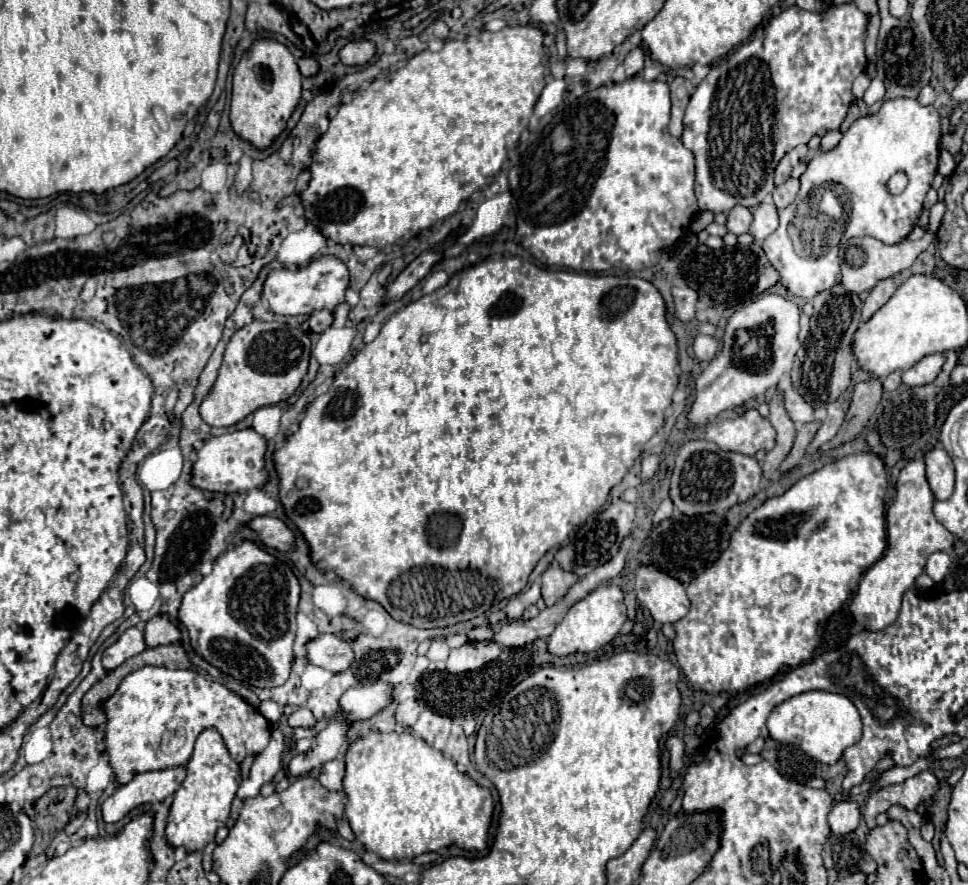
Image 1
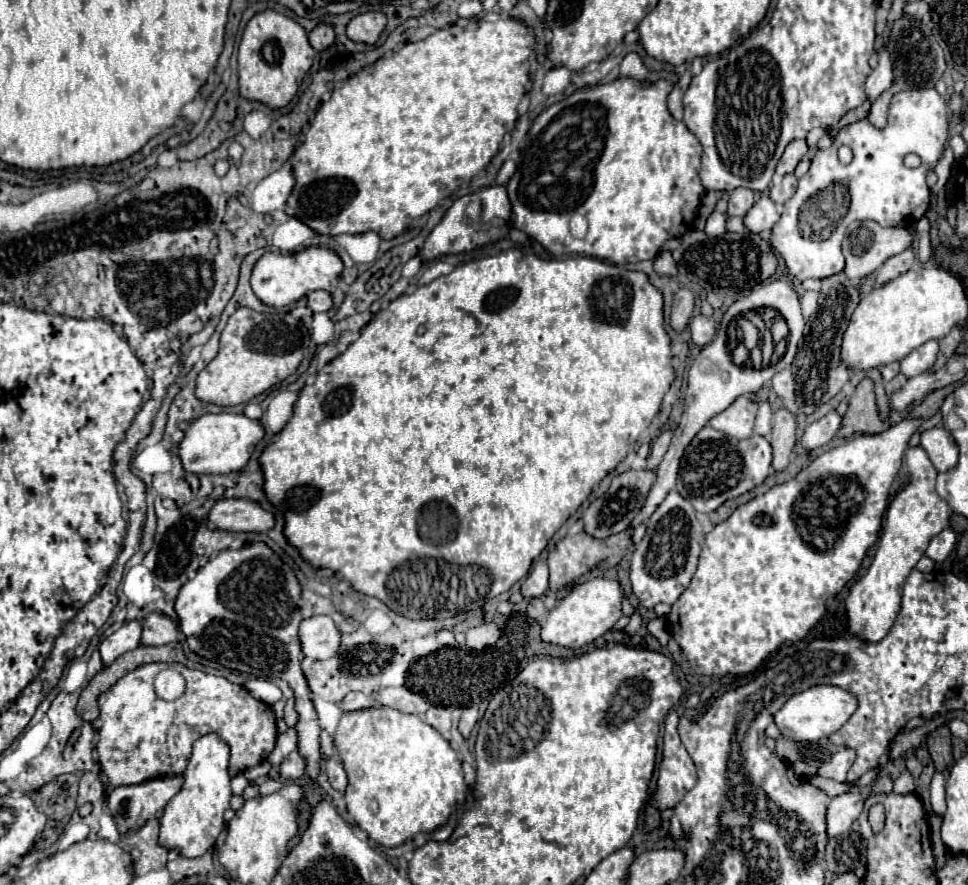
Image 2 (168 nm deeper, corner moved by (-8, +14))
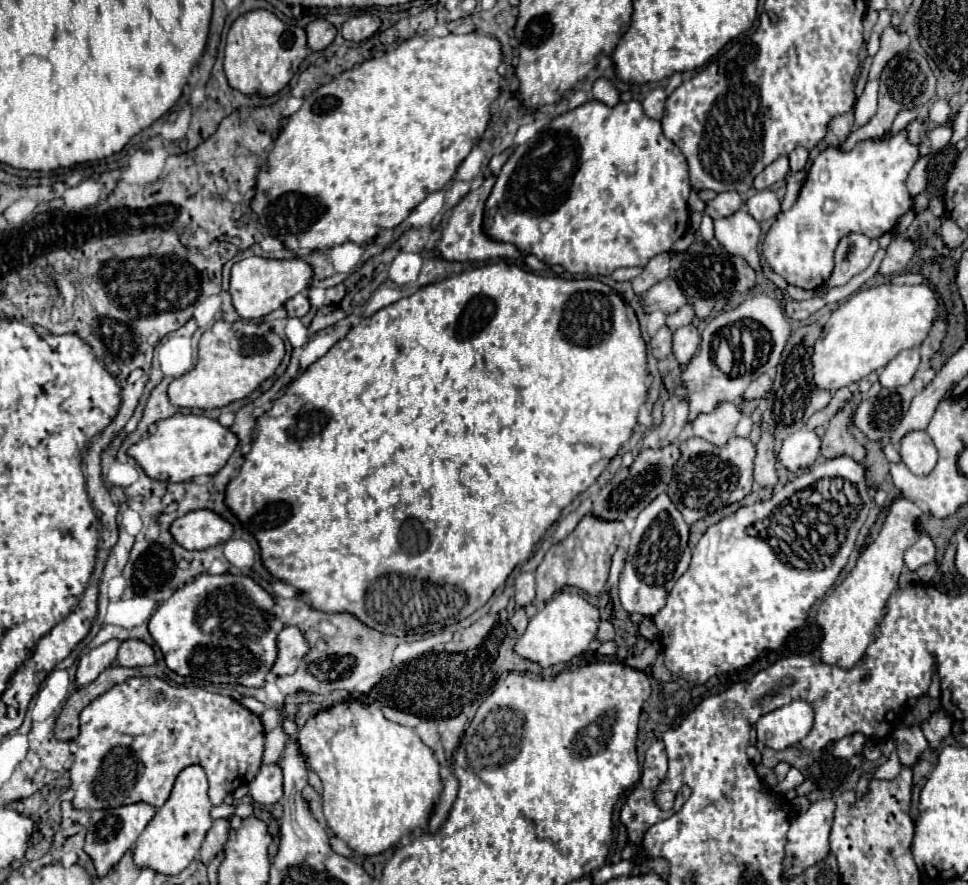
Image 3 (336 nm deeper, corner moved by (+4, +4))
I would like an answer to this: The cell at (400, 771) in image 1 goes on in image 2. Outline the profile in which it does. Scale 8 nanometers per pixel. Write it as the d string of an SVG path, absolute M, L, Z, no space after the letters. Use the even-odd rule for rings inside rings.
M371 706L357 712L345 712L339 720L333 740L349 778L345 788L347 812L355 824L369 834L371 840L385 848L399 846L419 832L433 832L435 828L443 826L451 816L453 806L465 798L461 762L455 756L455 750L435 728L425 724L421 716L403 714L387 706ZM373 800L377 802L377 812L369 810Z

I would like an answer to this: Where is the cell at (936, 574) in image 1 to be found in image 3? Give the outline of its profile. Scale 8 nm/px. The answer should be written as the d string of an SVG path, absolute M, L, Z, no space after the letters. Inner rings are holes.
M921 534L919 540L915 542L915 546L905 552L905 566L909 570L917 570L923 564L931 564L935 560L935 552L937 552L937 548L935 548L933 538L927 534Z

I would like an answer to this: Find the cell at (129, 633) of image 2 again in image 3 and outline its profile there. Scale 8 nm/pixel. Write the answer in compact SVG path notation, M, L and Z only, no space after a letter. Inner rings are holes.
M109 640L89 650L87 654L83 654L77 668L77 686L85 686L93 682L105 668L111 668L117 660L119 646L121 646L121 640Z

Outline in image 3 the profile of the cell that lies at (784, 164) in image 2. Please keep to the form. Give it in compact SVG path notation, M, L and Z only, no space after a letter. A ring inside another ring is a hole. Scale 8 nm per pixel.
M779 156L773 164L769 164L761 174L755 176L753 186L757 190L765 190L765 188L769 188L769 186L773 186L777 182L783 182L787 172L789 172L789 158L787 156Z

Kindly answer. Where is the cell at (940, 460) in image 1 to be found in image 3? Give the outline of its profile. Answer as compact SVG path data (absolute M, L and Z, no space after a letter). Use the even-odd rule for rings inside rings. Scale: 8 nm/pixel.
M925 430L909 432L901 440L901 458L907 468L917 476L927 476L937 464L937 448Z

